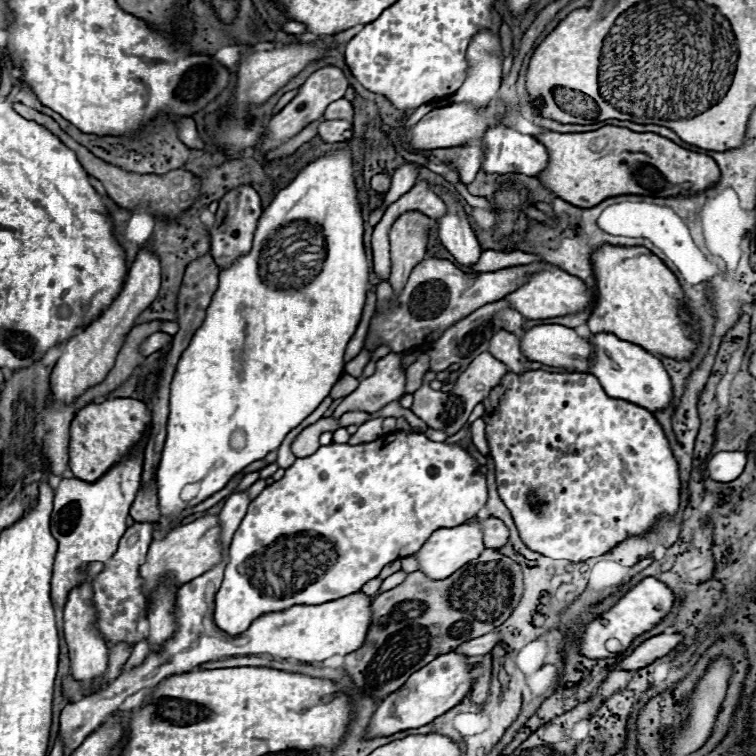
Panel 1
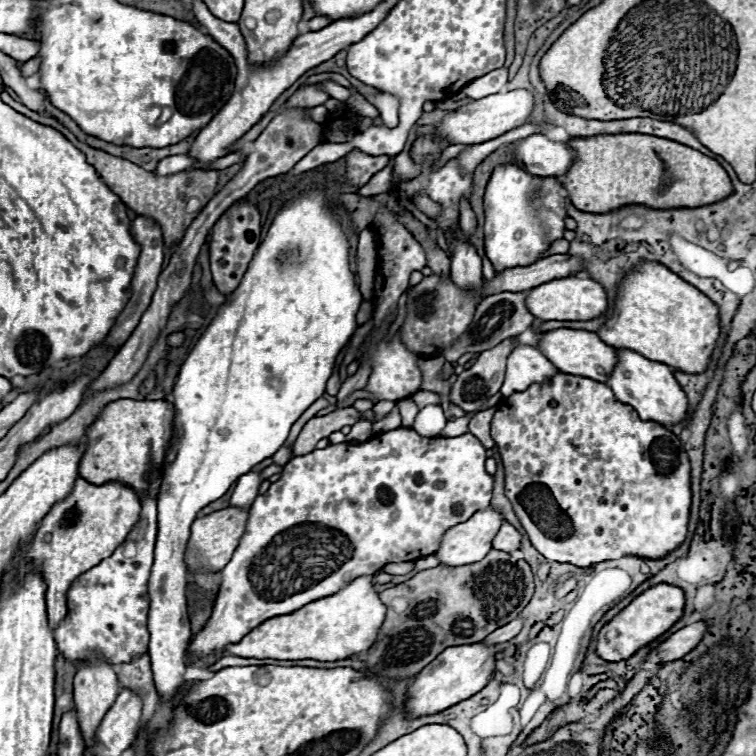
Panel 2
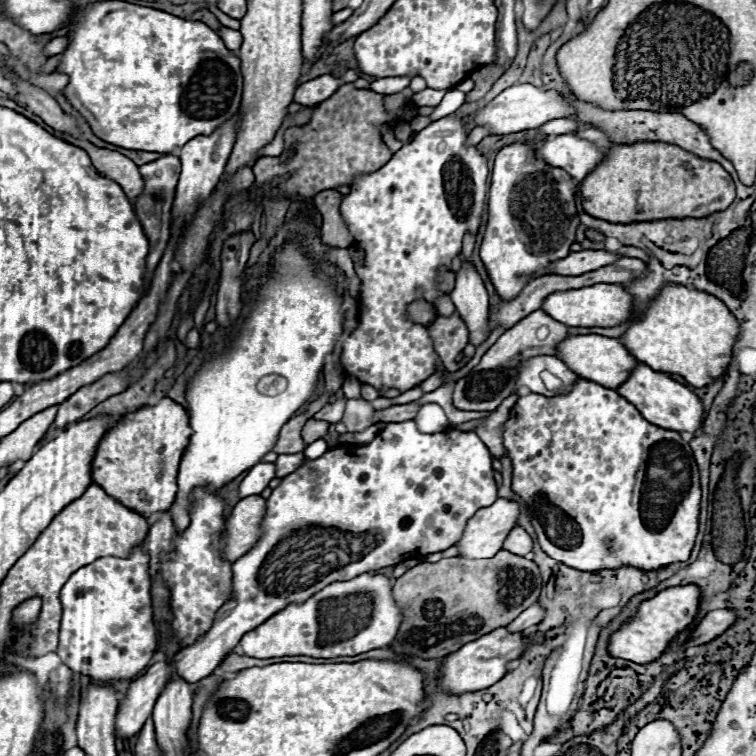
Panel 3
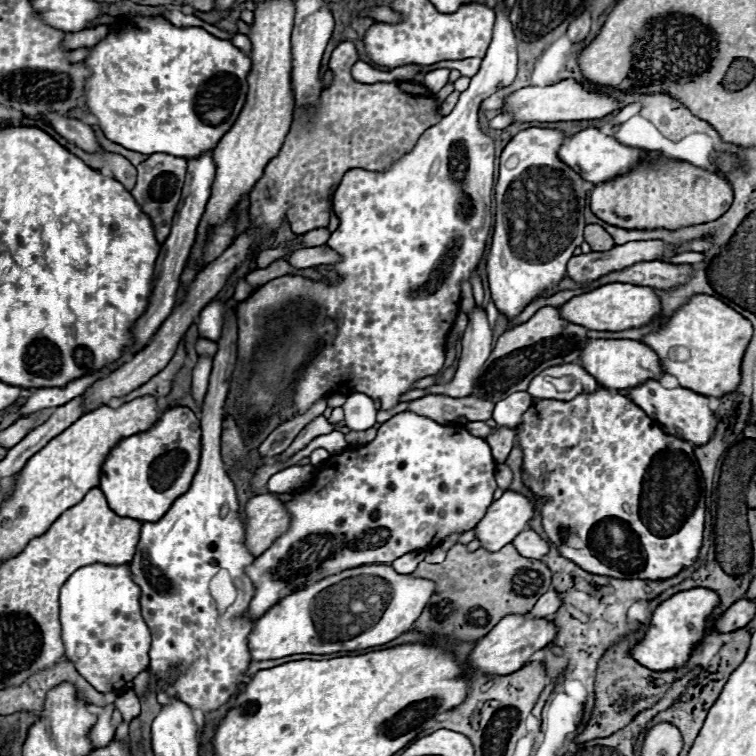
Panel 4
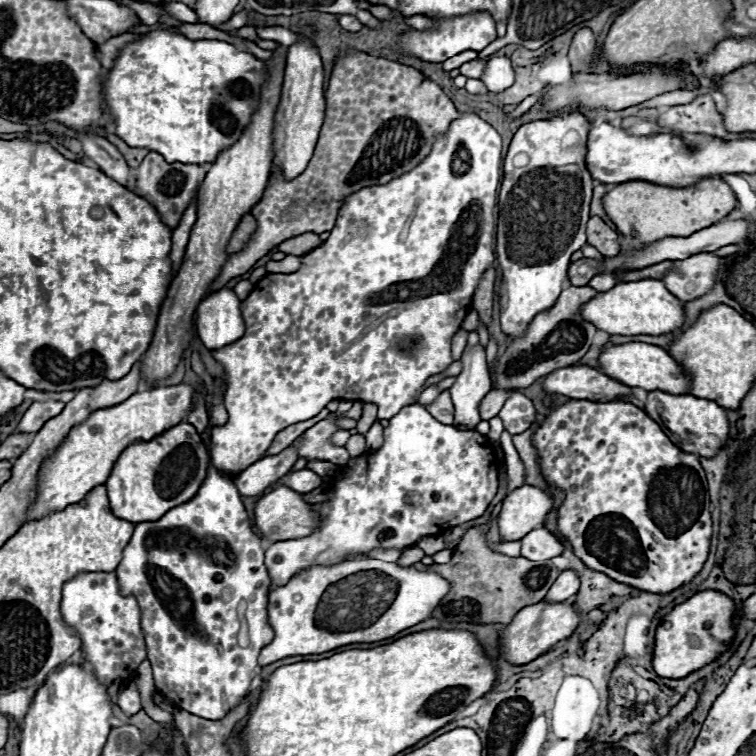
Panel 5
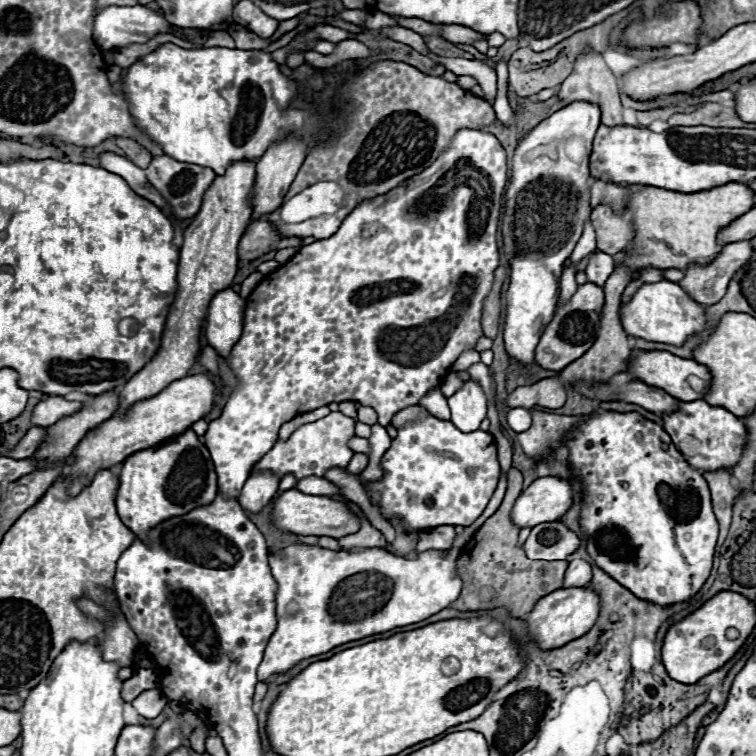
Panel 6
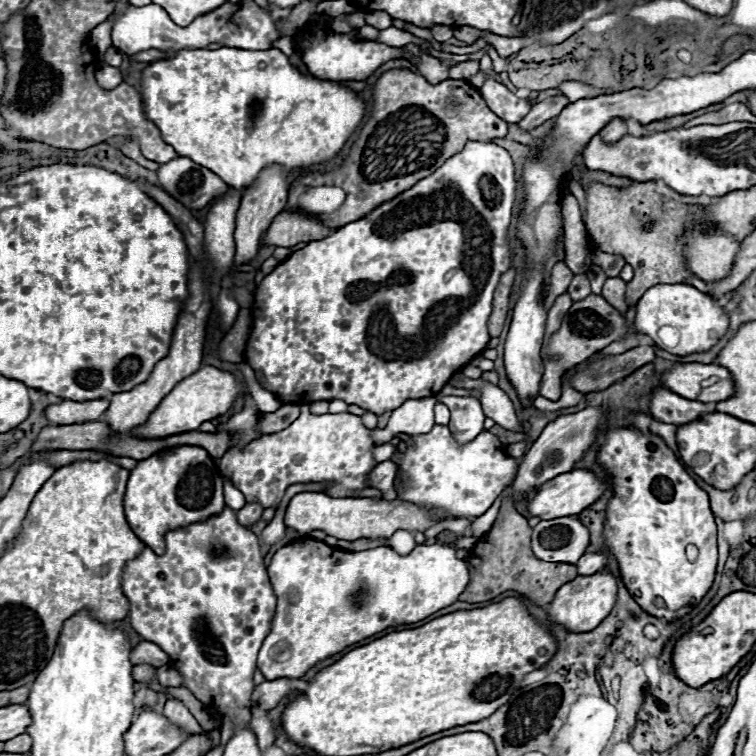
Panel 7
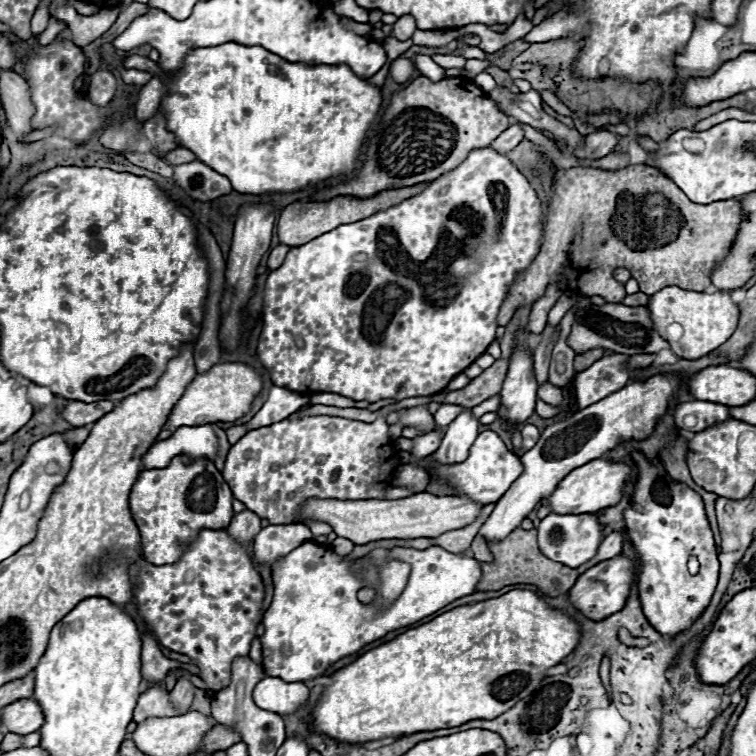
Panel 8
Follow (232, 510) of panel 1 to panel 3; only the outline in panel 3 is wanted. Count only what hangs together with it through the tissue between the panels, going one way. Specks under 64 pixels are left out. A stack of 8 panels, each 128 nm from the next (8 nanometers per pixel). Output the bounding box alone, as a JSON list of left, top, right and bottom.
[240,463,276,496]

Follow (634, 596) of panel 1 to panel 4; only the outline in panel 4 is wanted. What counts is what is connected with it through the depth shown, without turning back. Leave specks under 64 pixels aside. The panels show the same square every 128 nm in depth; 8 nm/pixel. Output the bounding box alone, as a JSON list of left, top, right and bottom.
[632,588,720,672]

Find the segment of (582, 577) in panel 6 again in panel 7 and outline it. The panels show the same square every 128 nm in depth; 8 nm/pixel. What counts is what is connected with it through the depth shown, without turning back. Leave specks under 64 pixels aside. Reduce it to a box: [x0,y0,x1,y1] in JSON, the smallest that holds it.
[578,550,608,576]

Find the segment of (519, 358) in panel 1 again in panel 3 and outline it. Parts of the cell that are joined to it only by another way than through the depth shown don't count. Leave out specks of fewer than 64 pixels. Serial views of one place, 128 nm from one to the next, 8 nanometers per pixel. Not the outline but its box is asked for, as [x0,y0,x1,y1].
[516,356,580,396]

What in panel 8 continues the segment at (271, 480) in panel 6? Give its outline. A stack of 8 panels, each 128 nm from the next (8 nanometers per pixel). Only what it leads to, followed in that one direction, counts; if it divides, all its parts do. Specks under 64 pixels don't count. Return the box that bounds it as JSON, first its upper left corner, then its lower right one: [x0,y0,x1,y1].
[228,510,260,546]

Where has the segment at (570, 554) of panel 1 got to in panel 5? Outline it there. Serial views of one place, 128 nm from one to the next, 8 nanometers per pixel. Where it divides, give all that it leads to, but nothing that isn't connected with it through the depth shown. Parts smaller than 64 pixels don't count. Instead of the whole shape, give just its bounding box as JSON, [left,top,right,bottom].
[532,400,712,594]

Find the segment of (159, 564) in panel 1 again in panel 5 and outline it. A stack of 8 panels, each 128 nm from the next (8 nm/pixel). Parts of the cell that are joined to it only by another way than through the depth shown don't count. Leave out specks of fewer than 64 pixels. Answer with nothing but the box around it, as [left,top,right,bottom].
[256,486,320,546]

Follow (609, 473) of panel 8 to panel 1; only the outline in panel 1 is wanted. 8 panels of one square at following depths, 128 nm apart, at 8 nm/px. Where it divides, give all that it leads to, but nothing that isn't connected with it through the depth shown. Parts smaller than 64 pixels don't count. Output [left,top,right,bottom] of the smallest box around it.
[414,522,484,580]

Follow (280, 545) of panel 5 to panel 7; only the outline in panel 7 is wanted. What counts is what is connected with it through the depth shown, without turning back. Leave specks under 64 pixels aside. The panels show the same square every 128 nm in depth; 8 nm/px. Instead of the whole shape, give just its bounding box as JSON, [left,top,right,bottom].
[392,426,518,518]

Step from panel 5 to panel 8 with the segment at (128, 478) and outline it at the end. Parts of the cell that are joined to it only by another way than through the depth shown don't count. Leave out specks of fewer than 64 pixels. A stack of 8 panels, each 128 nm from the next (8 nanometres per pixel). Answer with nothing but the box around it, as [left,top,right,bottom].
[130,456,234,564]

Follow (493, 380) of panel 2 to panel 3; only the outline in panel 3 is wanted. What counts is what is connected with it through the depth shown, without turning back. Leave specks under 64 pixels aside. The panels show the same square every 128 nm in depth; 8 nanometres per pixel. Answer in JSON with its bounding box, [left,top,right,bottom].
[454,310,570,412]

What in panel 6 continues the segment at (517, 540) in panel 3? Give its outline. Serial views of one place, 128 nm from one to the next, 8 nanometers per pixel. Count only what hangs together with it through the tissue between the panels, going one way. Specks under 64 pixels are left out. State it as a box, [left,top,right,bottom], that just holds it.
[524,522,580,560]

